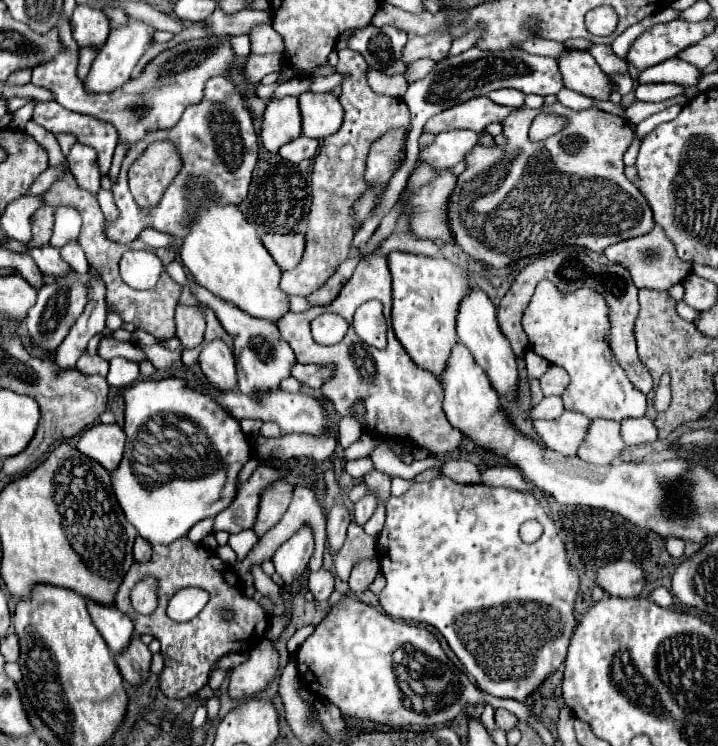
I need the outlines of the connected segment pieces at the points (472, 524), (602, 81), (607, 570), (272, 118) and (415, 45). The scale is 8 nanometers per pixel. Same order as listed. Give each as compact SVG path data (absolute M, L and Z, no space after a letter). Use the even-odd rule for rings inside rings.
M436 477L428 483L414 483L404 495L400 497L390 497L388 505L386 505L388 517L386 517L386 525L382 529L382 533L376 539L376 557L380 563L380 571L386 577L386 587L380 593L380 605L384 607L384 611L394 617L394 619L402 619L402 621L420 621L420 623L428 623L432 627L436 627L444 639L448 641L450 649L456 653L456 657L464 663L466 671L476 679L476 685L480 689L484 689L490 695L496 697L508 697L508 699L518 699L524 701L534 689L540 687L540 683L552 675L566 659L566 651L568 651L568 643L570 643L570 635L574 631L576 621L574 618L574 606L578 591L580 591L580 577L576 573L576 569L570 563L568 553L564 549L564 543L560 539L560 535L556 533L556 527L552 523L552 519L547 515L539 501L530 493L530 491L516 491L516 489L496 489L496 487L486 487L482 483L476 485L460 485L454 483L446 477ZM528 519L536 519L543 526L543 534L532 545L524 543L518 535L518 529L524 521ZM492 523L492 537L488 535L488 527Z
M564 49L556 57L556 61L564 79L564 87L602 101L606 101L612 93L612 83L608 81L606 73L600 71L600 67L588 51Z
M630 561L608 563L598 569L598 585L612 597L622 597L622 599L640 597L640 591L646 585L644 569Z
M296 97L274 99L266 105L262 119L262 143L270 153L278 153L284 143L300 137L300 107Z
M434 31L426 37L412 37L402 51L402 59L406 63L414 63L416 59L422 57L440 61L448 55L450 45L452 45L452 35L448 31Z

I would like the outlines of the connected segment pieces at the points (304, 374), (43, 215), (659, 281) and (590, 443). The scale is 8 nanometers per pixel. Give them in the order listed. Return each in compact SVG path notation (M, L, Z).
M296 362L291 370L291 375L302 384L319 389L329 379L334 371L334 365L317 366L313 364L301 364Z
M44 205L32 215L32 241L28 243L28 249L40 247L40 243L48 243L48 239L52 237L54 211L56 211L54 207Z
M654 225L654 229L648 235L632 237L632 239L626 239L626 241L610 245L604 251L604 255L608 257L610 263L618 263L624 269L628 269L630 275L632 275L632 281L634 281L634 285L638 289L668 291L672 285L682 283L690 275L690 271L692 271L692 265L684 263L676 255L676 249L672 247L672 241L664 235L664 229L660 225Z
M592 419L586 441L578 449L578 457L586 463L610 465L626 449L620 439L620 423L610 419Z

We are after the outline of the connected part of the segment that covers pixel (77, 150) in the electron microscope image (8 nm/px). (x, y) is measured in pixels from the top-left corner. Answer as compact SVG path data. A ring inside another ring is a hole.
M76 143L70 149L66 159L68 159L70 171L76 177L78 185L96 195L100 189L100 171L98 171L98 163L96 163L96 149Z

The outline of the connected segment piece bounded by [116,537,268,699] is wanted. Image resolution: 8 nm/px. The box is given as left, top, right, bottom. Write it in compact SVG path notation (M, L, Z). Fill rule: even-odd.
M188 537L176 539L176 543L170 545L154 545L152 557L144 563L136 561L126 573L116 593L116 603L130 603L130 589L148 573L160 579L160 591L158 591L160 605L152 615L140 615L136 611L130 611L128 615L136 627L136 633L150 633L162 645L160 653L164 655L166 667L160 675L160 689L166 693L166 697L186 699L190 695L196 695L208 683L208 673L220 657L234 651L236 653L250 651L252 647L256 647L256 639L258 643L260 639L264 639L264 633L268 629L268 615L254 599L244 595L242 579L234 573L234 567L218 559L214 551L204 549L198 543L192 543ZM188 585L206 589L210 593L210 601L192 621L186 623L172 621L166 615L168 601L180 587L188 587ZM222 609L232 609L236 617L232 621L224 621L220 617ZM256 619L258 619L258 627L256 627Z

